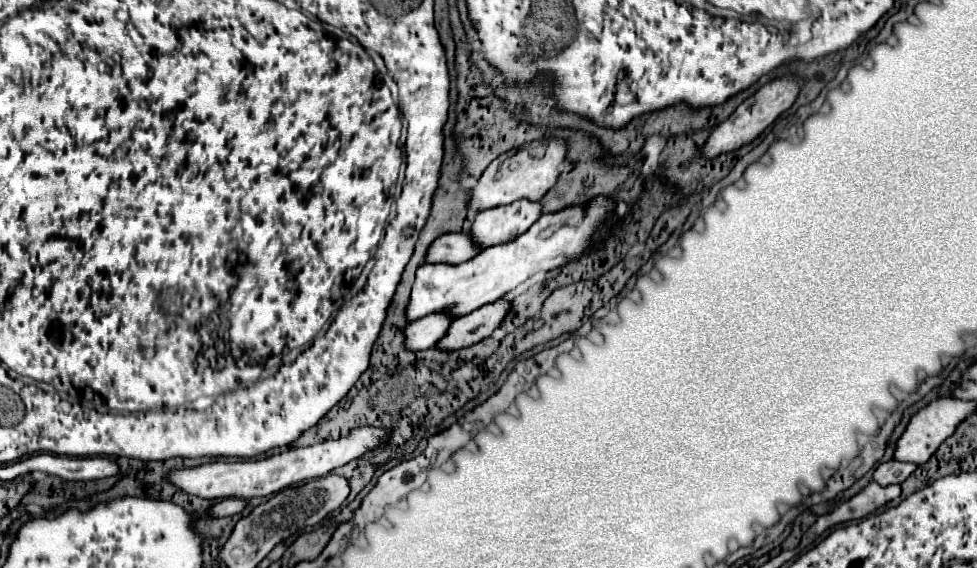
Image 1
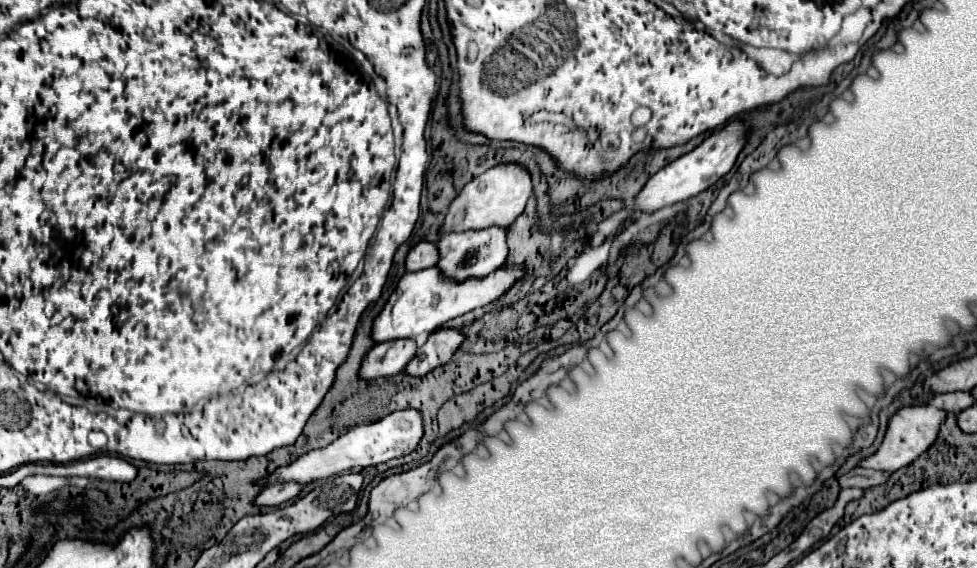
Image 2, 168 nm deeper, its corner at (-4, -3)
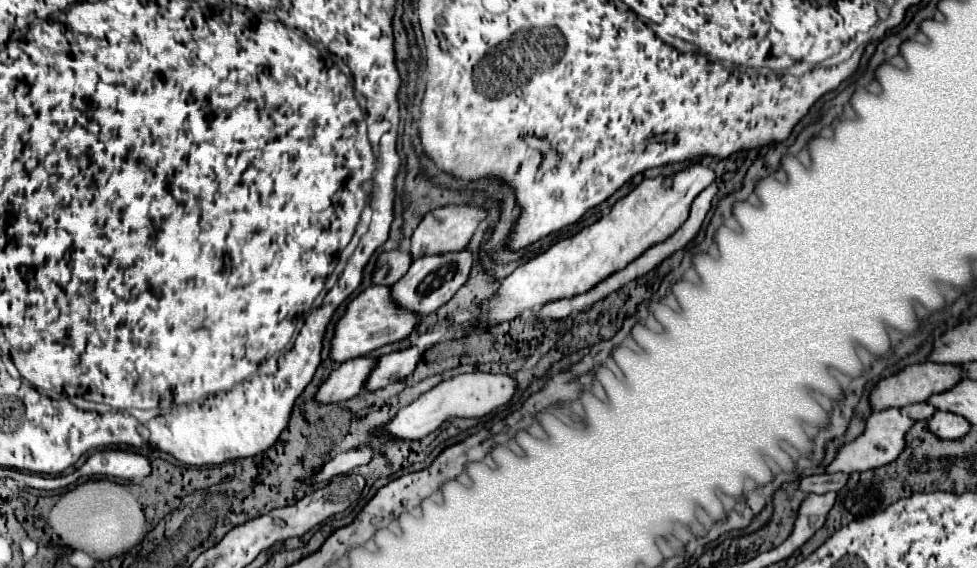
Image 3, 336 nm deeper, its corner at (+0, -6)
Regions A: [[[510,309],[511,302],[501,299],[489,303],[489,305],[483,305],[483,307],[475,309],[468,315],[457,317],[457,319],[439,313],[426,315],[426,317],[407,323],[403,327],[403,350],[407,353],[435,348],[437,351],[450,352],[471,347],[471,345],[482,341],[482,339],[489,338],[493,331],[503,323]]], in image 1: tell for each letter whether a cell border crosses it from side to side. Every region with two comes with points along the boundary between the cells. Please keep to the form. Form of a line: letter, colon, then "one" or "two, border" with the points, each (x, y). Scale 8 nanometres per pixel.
A: two, border (453, 319), (445, 333), (433, 347)

